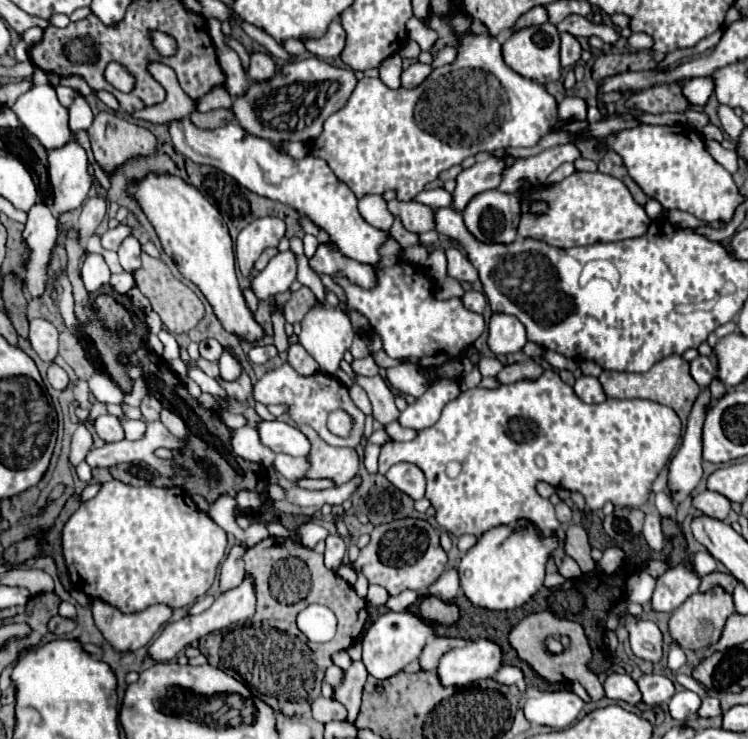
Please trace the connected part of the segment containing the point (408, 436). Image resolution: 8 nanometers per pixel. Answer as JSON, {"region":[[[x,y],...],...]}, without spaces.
{"region":[[[398,421],[386,425],[385,429],[391,439],[395,441],[410,441],[417,435],[415,430],[403,428]]]}

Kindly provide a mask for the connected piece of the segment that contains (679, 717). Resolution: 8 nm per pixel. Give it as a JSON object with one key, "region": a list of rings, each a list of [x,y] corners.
{"region":[[[688,689],[678,691],[668,703],[670,715],[680,723],[684,723],[690,715],[694,715],[700,709],[700,705],[702,705],[702,699],[694,691],[688,691]]]}

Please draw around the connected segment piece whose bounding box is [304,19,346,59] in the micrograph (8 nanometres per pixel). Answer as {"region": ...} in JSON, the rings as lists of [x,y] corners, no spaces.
{"region":[[[334,19],[324,37],[320,37],[318,41],[304,41],[304,45],[312,55],[320,59],[336,59],[340,51],[344,51],[344,39],[346,39],[344,29],[340,21]]]}

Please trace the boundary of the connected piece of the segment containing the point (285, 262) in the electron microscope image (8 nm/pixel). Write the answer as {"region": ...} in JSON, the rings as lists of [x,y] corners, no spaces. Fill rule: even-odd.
{"region":[[[284,251],[272,257],[262,271],[250,277],[250,289],[258,301],[268,301],[278,293],[288,291],[292,281],[296,281],[296,257],[292,251]]]}

